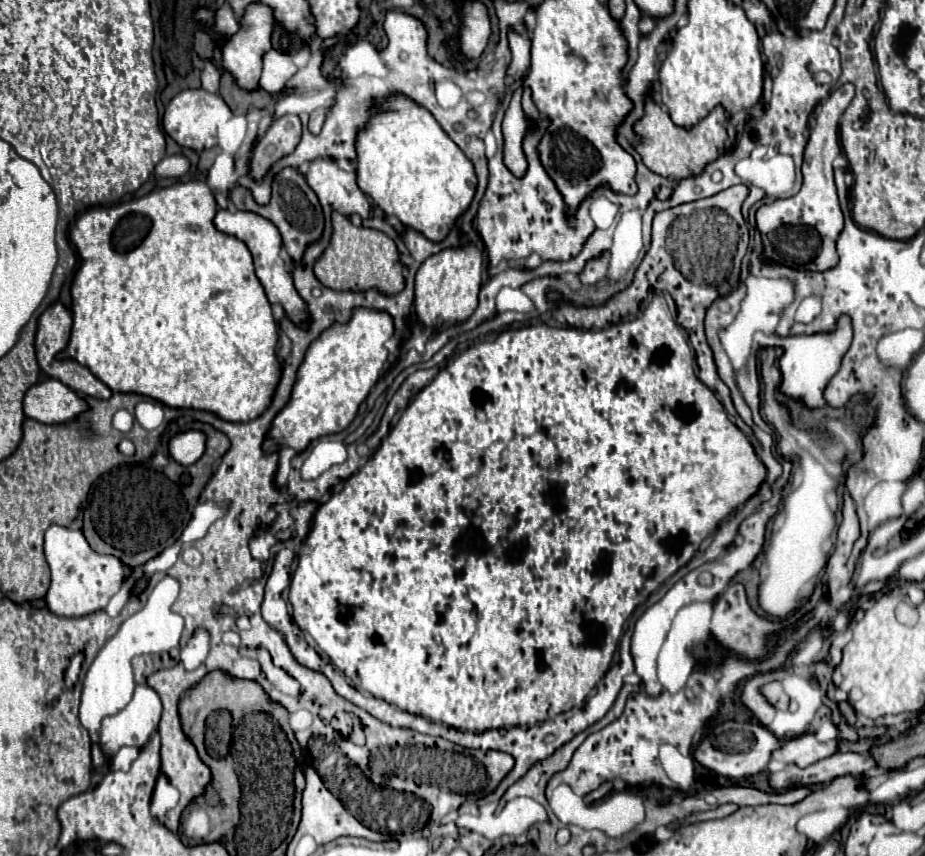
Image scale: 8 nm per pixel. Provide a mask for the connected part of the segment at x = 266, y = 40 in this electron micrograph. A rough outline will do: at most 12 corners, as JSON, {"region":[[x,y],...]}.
{"region":[[248,4],[222,68],[254,90],[270,50],[272,8]]}

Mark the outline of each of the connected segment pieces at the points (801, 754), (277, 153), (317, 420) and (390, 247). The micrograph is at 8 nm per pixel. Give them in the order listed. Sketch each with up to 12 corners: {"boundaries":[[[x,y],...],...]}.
{"boundaries":[[[814,734],[786,740],[772,758],[806,768],[832,756],[838,740],[820,744]],[[280,116],[256,142],[250,174],[260,180],[302,138],[302,122]],[[354,308],[308,348],[264,450],[344,430],[388,362],[394,318]],[[332,214],[314,276],[334,290],[398,294],[404,266],[384,232]]]}

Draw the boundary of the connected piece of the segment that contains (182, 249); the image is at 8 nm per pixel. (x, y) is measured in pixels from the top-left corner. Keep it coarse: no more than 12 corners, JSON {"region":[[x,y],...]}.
{"region":[[206,180],[70,230],[76,358],[258,418],[282,376]]}

